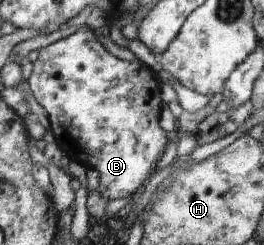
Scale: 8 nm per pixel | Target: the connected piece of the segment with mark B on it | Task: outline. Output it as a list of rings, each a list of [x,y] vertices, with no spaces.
[[[90,27],[80,28],[71,36],[40,49],[28,85],[47,112],[57,145],[72,161],[87,169],[101,194],[109,200],[128,196],[135,198],[139,189],[153,175],[154,167],[166,151],[166,145],[173,139],[170,133],[160,127],[163,102],[160,93],[162,87],[158,83],[160,79],[156,79],[156,72],[140,60],[127,61],[112,55],[98,41],[93,30]]]

